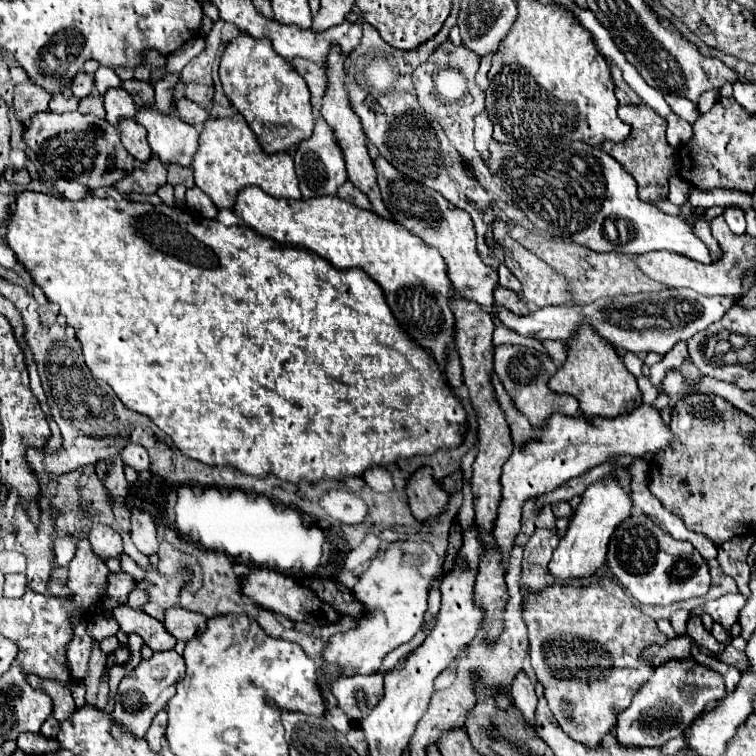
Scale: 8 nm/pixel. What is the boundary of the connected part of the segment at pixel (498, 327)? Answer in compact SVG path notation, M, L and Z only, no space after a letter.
M495 320L495 334L493 334L493 340L495 340L495 346L501 346L501 344L519 344L519 346L529 346L529 348L535 348L537 352L543 352L543 344L539 340L533 340L533 338L525 338L517 332L511 332L509 328L505 328L503 324L497 324Z

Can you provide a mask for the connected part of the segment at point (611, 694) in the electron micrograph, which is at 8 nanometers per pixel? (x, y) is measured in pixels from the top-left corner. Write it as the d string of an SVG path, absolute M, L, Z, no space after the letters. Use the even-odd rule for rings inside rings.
M601 580L585 588L567 584L545 588L545 592L533 596L533 604L523 610L523 620L529 628L531 666L545 688L545 698L553 716L573 740L585 744L589 750L599 748L603 736L613 728L617 712L623 712L631 704L633 694L639 692L655 672L655 668L643 660L645 648L665 646L667 638L657 628L657 622L633 608L625 590L611 580Z

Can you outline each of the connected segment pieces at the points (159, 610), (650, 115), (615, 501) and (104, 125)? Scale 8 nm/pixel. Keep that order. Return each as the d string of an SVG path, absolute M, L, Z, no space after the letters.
M149 570L143 582L137 582L137 588L147 590L149 594L149 604L143 608L143 612L147 612L149 616L163 620L165 610L173 608L179 604L179 590L183 588L187 576L175 576L175 578L167 578L155 570Z
M647 104L639 106L619 106L619 116L623 122L631 124L631 136L629 140L621 144L603 144L601 148L613 156L637 182L639 186L639 198L649 204L665 202L669 194L669 178L677 174L679 170L679 158L677 152L667 144L665 140L665 130L667 130L667 120L661 118L657 112L653 112Z
M623 468L619 472L619 482L605 480L601 484L591 484L583 494L581 494L581 504L571 516L569 528L563 534L559 546L553 552L553 558L549 562L549 574L555 576L557 580L573 580L573 578L593 578L599 568L605 566L605 554L607 554L607 544L617 528L629 512L631 512L631 500L629 500L629 476L625 474Z
M43 112L31 120L31 126L23 136L51 178L75 180L85 184L89 190L115 186L123 174L131 174L135 168L135 158L123 148L117 128L97 116L85 116L79 112Z

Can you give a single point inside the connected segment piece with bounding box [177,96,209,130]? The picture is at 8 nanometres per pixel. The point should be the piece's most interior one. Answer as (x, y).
(188, 111)

